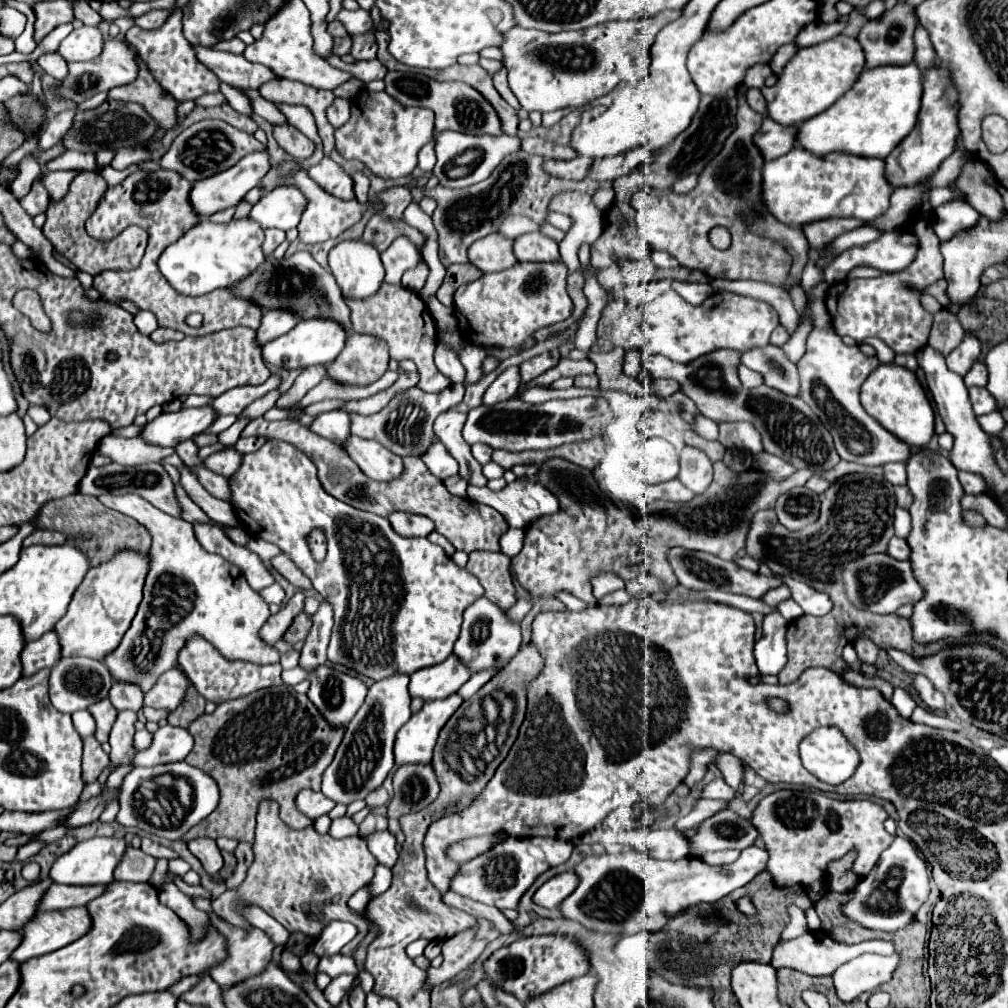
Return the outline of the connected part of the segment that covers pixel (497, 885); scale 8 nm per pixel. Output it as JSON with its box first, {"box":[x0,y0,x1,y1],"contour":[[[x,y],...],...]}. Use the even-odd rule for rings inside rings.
{"box":[450,837,572,909],"contour":[[[508,837],[504,843],[498,843],[486,853],[462,863],[456,877],[450,881],[450,889],[484,905],[494,905],[498,909],[516,909],[518,899],[534,883],[534,879],[546,869],[566,863],[572,849],[572,840],[559,837]]]}

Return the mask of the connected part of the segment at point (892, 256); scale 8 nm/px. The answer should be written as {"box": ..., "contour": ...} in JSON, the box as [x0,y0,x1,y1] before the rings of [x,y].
{"box":[826,231,918,285],"contour":[[[901,231],[885,232],[878,241],[872,241],[862,247],[852,247],[826,269],[828,285],[840,283],[846,279],[848,271],[856,265],[876,267],[880,271],[902,271],[916,259],[918,241],[912,233]]]}

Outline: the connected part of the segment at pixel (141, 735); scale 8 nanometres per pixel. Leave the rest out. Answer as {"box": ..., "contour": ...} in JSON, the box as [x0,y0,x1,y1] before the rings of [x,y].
{"box":[134,729,154,755],"contour":[[[146,729],[136,731],[136,735],[134,735],[134,755],[140,753],[140,751],[144,751],[144,749],[148,749],[150,743],[152,743],[152,739],[154,739],[154,735],[150,731],[146,731]]]}

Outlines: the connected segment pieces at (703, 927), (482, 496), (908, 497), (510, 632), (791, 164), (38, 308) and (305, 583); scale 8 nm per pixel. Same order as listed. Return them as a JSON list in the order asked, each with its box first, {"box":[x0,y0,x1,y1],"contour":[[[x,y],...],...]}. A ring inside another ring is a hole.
[{"box":[652,871,786,995],"contour":[[[768,871],[758,873],[742,889],[730,893],[730,897],[720,899],[712,905],[710,911],[704,911],[704,905],[696,911],[696,907],[684,909],[676,917],[670,917],[666,927],[652,935],[652,969],[660,977],[676,985],[694,985],[702,989],[712,989],[714,995],[726,993],[730,987],[730,971],[740,961],[758,961],[770,963],[774,945],[780,939],[780,933],[786,927],[786,913],[776,913],[774,897],[772,897],[772,877]],[[750,895],[752,901],[760,907],[760,915],[744,917],[740,915],[732,903],[734,899]]]},{"box":[468,479,558,529],"contour":[[[516,479],[502,491],[490,491],[488,487],[468,485],[468,497],[476,503],[500,511],[512,529],[528,527],[538,517],[558,511],[558,499],[534,481]]]},{"box":[896,485,912,509],"contour":[[[906,485],[904,487],[896,487],[896,501],[898,501],[898,505],[902,509],[910,509],[910,505],[912,505],[912,493],[910,493],[910,489]]]},{"box":[454,597,522,673],"contour":[[[480,597],[464,611],[464,625],[454,645],[454,653],[456,657],[460,657],[460,661],[464,661],[464,665],[468,665],[468,669],[472,669],[472,673],[478,673],[486,669],[496,669],[500,665],[504,667],[516,655],[520,643],[522,643],[520,625],[510,621],[506,613],[498,609],[492,601]]]},{"box":[762,147,892,227],"contour":[[[794,147],[784,157],[768,161],[762,171],[762,205],[784,225],[802,227],[812,221],[830,217],[856,217],[864,223],[874,221],[888,209],[888,197],[892,187],[884,179],[884,161],[868,157],[848,157],[848,153],[830,153],[828,157],[812,157],[808,151]]]},{"box":[14,289,50,331],"contour":[[[20,289],[16,295],[14,295],[14,307],[24,313],[32,327],[36,327],[38,331],[48,331],[50,329],[50,319],[46,317],[46,313],[42,311],[42,305],[40,305],[40,297],[36,291],[32,289]]]},{"box":[272,555,312,591],"contour":[[[276,555],[276,557],[272,557],[272,567],[282,575],[282,577],[286,577],[296,589],[302,589],[302,591],[306,591],[306,589],[312,589],[312,583],[308,581],[308,577],[294,565],[294,561],[288,557],[288,555]]]}]

